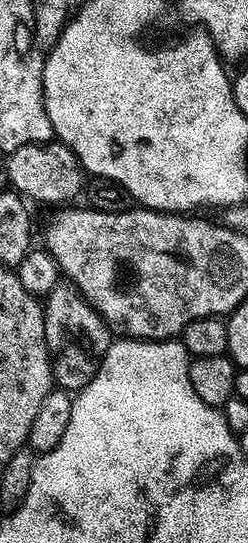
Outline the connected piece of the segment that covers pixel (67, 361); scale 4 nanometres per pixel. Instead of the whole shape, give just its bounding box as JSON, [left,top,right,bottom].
[44,284,111,392]

